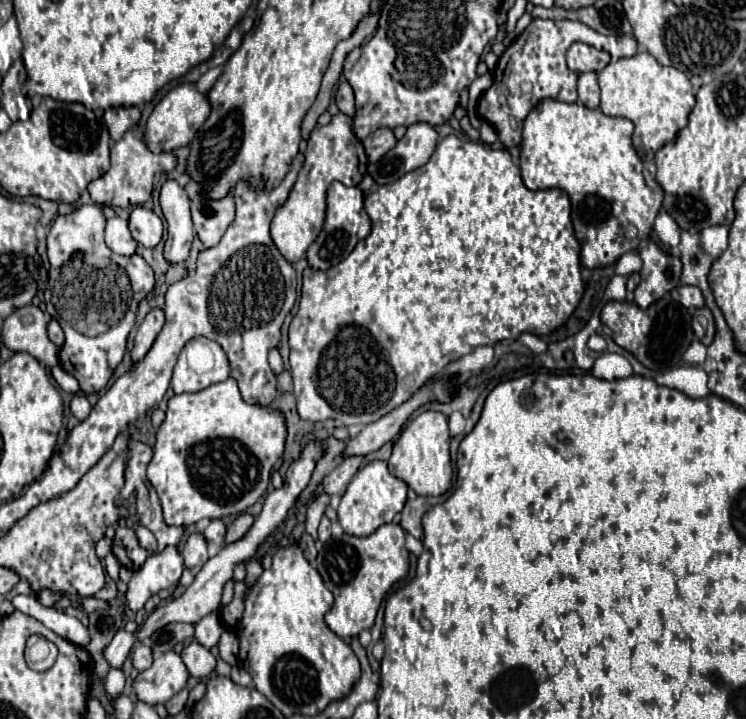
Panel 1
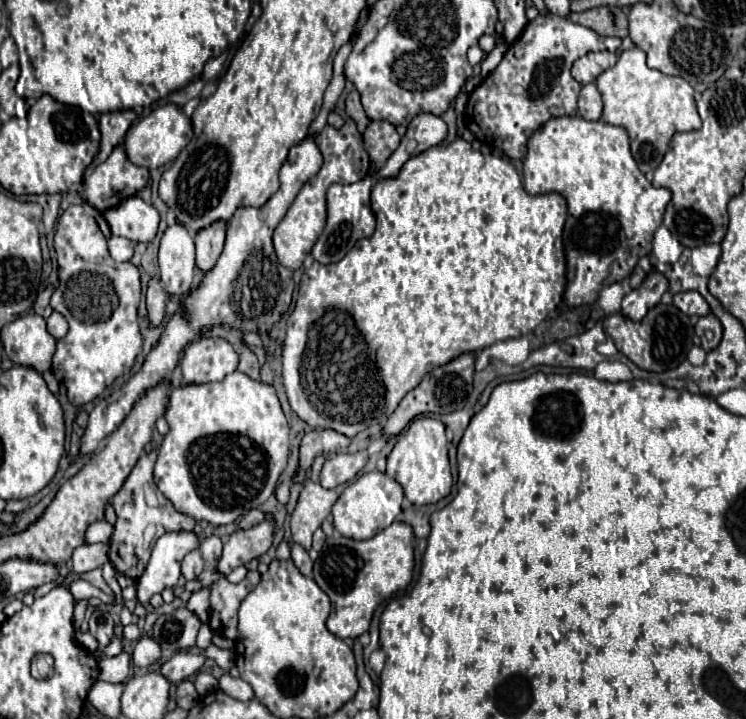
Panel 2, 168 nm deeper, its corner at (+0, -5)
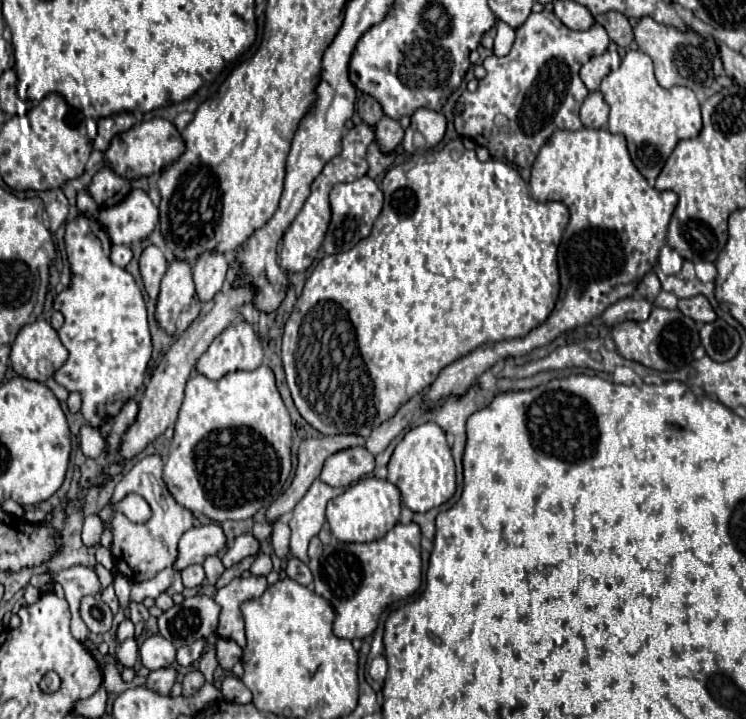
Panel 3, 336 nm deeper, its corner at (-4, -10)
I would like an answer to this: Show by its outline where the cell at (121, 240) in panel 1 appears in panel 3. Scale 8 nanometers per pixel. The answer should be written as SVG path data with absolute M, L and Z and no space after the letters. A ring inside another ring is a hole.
M111 246L111 262L115 266L125 268L131 258L133 258L133 252L129 246Z

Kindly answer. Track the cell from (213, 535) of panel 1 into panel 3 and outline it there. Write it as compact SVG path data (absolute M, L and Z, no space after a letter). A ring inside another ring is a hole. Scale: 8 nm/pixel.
M209 556L205 562L203 562L203 568L205 568L205 574L207 574L207 582L211 584L211 586L215 586L215 582L217 582L217 578L223 574L223 564L221 564L221 560L217 558L217 556Z

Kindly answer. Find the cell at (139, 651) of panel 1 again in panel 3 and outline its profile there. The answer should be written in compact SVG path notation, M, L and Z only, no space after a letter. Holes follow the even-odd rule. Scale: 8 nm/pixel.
M159 634L147 636L139 648L143 666L149 670L159 670L159 668L167 668L175 664L175 652L177 648Z

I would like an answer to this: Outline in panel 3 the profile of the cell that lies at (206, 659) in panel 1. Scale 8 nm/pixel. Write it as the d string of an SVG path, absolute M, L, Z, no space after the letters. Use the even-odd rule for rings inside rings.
M159 668L159 670L153 670L149 672L147 676L147 688L157 692L157 694L163 694L163 696L169 696L171 694L171 688L175 684L175 676L177 672L173 668Z

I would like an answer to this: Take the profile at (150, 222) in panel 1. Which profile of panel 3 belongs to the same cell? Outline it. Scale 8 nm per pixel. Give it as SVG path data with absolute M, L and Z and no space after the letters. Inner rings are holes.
M135 188L123 202L101 208L97 218L111 238L111 244L131 244L147 238L159 222L159 210L147 192Z

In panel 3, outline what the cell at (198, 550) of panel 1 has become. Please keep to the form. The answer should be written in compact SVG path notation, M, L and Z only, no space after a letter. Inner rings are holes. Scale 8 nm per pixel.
M199 564L187 566L185 570L181 570L181 578L183 578L183 586L185 588L195 588L195 586L203 584L203 580L205 580L203 566L199 566Z

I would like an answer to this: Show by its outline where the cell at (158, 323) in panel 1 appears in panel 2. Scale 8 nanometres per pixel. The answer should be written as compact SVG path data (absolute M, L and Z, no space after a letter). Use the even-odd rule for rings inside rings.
M153 279L149 281L149 289L147 289L147 319L151 323L151 327L159 327L163 317L165 317L165 291L161 281Z

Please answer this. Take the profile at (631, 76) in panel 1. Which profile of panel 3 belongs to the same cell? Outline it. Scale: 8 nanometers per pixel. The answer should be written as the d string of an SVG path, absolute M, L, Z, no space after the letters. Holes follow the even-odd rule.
M627 50L625 58L621 60L621 66L601 82L601 94L611 108L609 124L607 124L609 132L617 132L617 134L625 136L633 164L647 178L647 182L651 186L655 184L655 178L659 176L661 168L665 166L665 162L667 162L669 154L673 152L673 148L677 146L677 142L685 140L685 138L695 138L701 132L701 110L699 110L699 102L697 102L695 92L689 90L687 86L675 86L669 90L661 88L653 76L651 58L641 50Z

